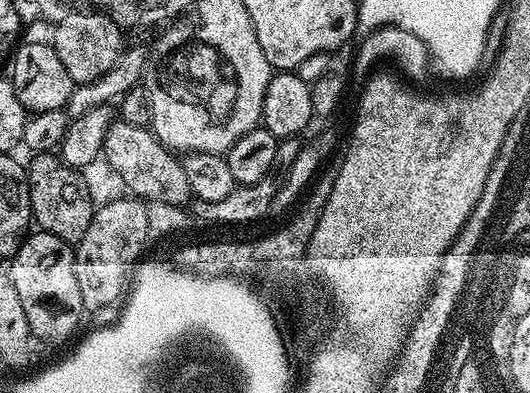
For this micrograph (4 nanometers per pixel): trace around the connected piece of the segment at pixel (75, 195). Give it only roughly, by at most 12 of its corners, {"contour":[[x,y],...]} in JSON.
{"contour":[[56,153],[27,160],[35,226],[77,244],[92,191]]}

